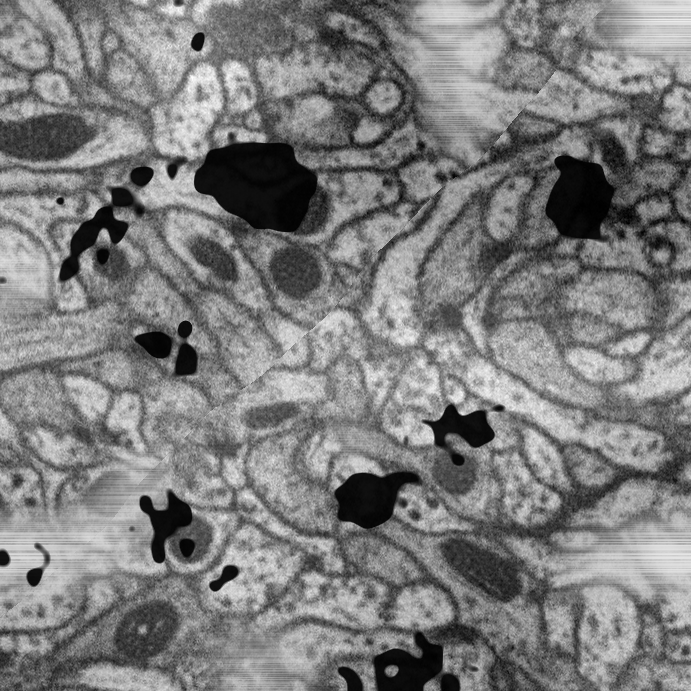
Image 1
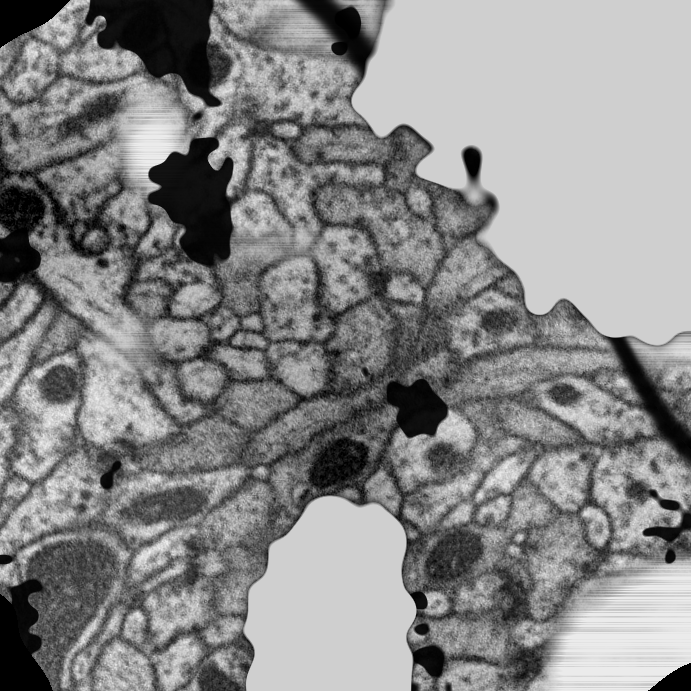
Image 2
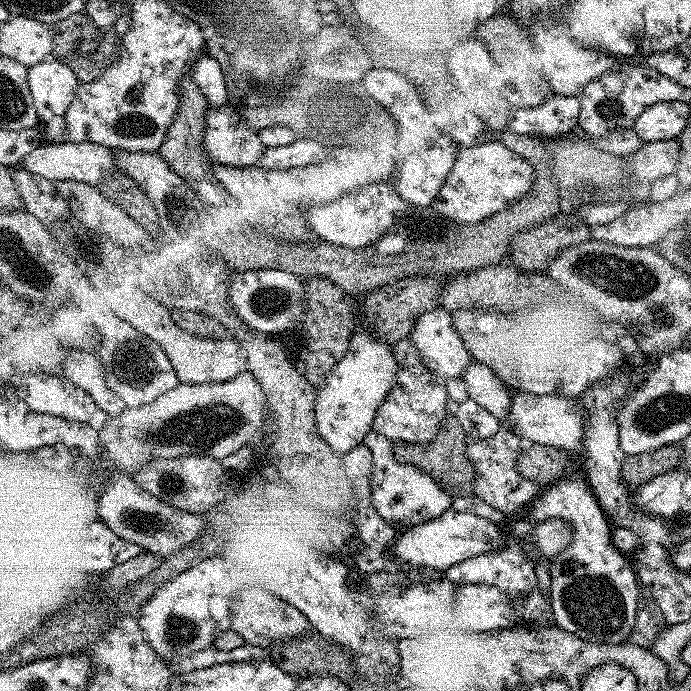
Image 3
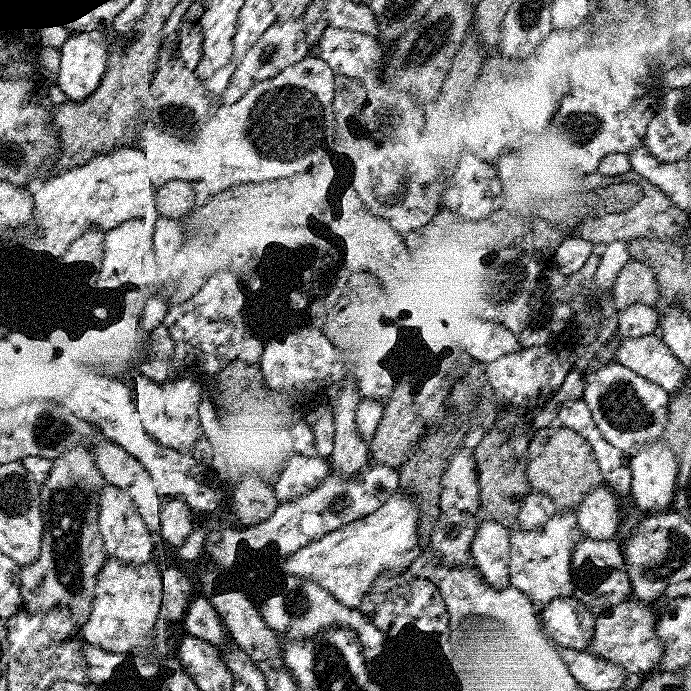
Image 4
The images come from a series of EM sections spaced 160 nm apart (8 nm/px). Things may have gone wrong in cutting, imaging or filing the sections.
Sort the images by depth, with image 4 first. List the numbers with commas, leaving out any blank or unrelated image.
4, 2, 3, 1

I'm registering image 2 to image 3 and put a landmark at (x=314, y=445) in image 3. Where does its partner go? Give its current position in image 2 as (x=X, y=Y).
(x=356, y=217)

